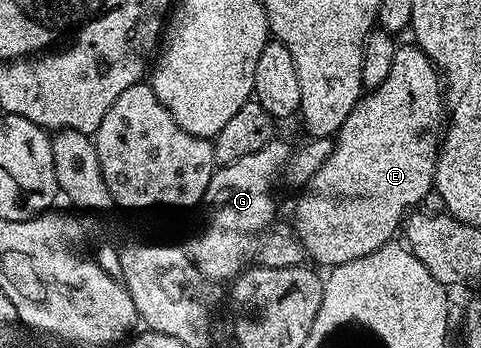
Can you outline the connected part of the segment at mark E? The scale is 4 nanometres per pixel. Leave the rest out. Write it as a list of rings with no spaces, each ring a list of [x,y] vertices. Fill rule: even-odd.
[[[407,42],[397,46],[394,65],[390,65],[386,81],[361,94],[354,109],[350,109],[350,117],[346,117],[334,136],[329,159],[299,192],[294,230],[304,247],[305,256],[313,259],[313,264],[321,263],[324,269],[366,257],[366,253],[374,253],[374,249],[393,242],[395,235],[392,234],[401,230],[409,212],[419,208],[434,189],[436,162],[446,127],[444,85],[430,57],[426,57],[415,42]]]

